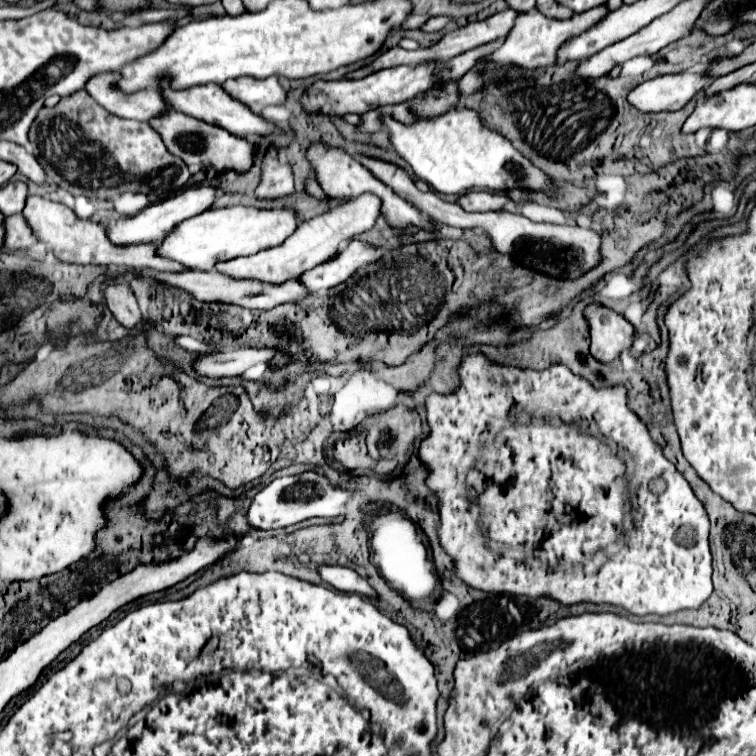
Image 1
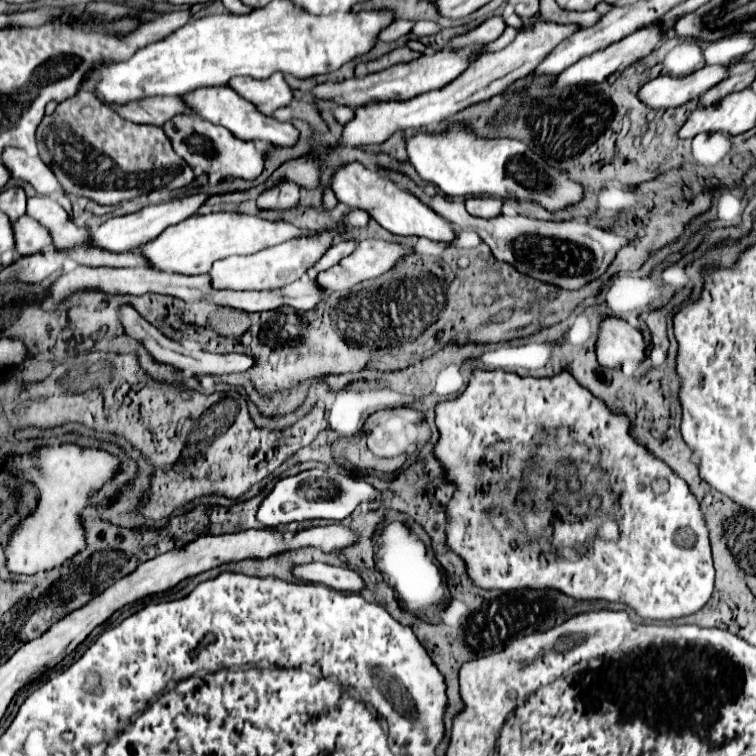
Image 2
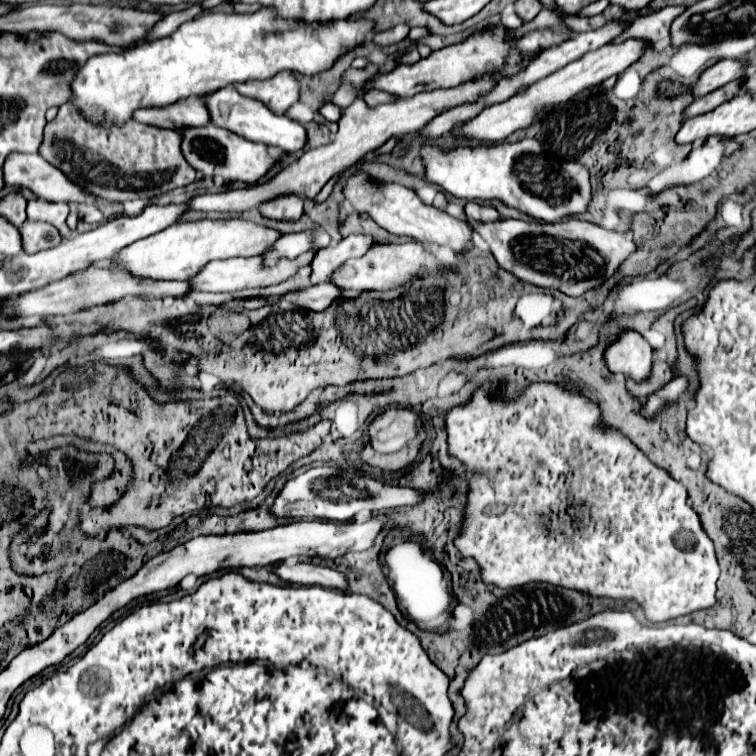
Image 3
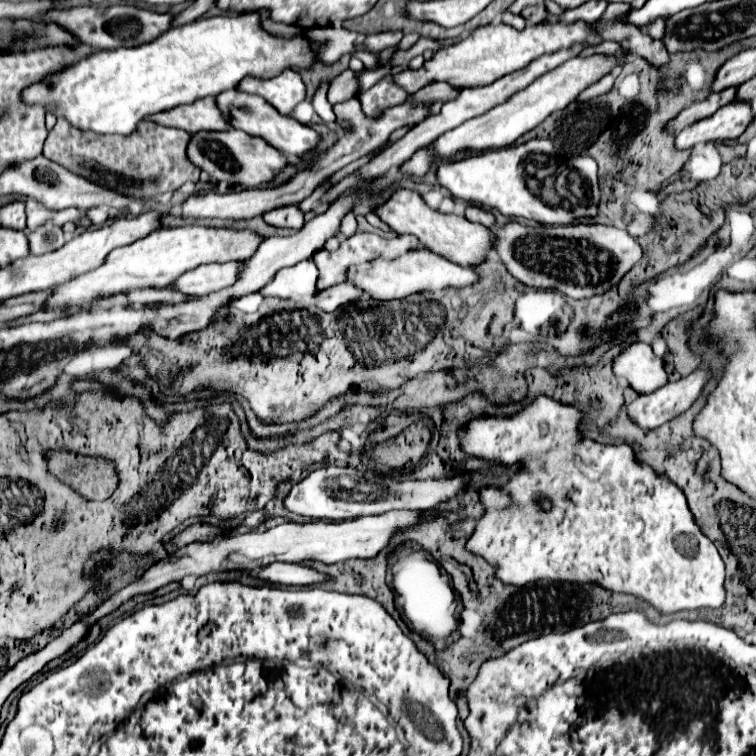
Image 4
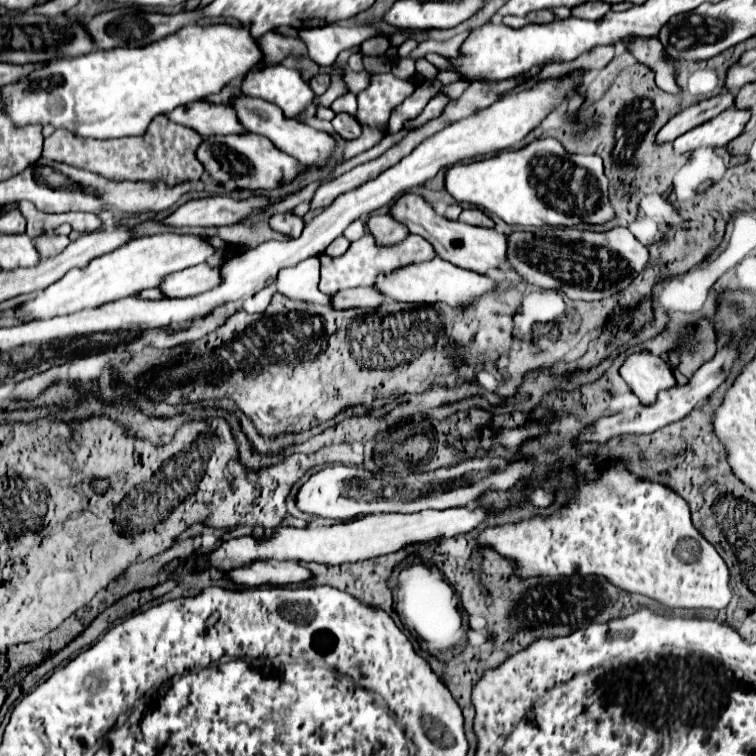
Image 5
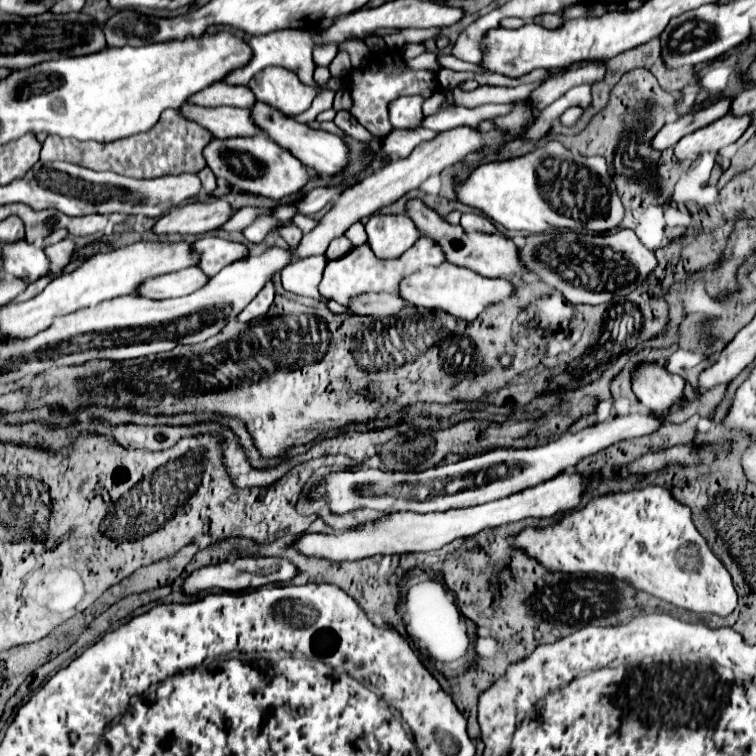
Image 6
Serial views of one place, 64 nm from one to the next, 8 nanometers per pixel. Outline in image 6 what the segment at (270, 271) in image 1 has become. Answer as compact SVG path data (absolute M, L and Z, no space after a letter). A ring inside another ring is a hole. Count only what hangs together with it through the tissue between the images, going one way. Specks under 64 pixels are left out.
M198 266L192 268L184 268L178 272L170 272L152 280L146 280L136 294L140 296L148 296L148 298L178 298L178 296L186 296L196 292L196 288L202 288L204 284L208 284L210 276L204 276L204 272L200 272Z

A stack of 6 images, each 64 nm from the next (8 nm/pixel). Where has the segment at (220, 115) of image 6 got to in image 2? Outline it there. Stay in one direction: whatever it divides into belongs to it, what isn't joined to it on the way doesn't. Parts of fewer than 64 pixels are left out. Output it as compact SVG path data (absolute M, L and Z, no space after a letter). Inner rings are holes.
M158 96L156 100L132 100L132 104L124 104L124 108L112 108L122 118L140 124L164 126L174 114L188 112L188 106L180 100L180 96Z

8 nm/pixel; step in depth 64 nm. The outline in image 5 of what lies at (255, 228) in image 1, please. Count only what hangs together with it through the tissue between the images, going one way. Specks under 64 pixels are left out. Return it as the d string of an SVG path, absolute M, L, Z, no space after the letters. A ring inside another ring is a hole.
M174 232L136 238L124 244L122 248L92 260L84 270L70 270L62 280L48 286L36 300L30 300L20 310L16 310L14 316L30 322L30 320L48 320L54 316L72 314L82 308L96 308L104 302L114 302L114 300L138 294L144 288L158 288L164 276L170 276L172 272L180 272L188 266L202 264L214 254L222 254L224 262L232 258L232 254L212 248L208 240L210 240L208 236L174 234Z

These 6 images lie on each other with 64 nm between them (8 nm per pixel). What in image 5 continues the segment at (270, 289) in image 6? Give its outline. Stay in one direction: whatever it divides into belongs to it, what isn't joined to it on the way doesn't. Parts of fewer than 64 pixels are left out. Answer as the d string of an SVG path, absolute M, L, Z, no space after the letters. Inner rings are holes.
M264 288L262 292L258 292L258 294L256 294L256 296L252 296L250 300L246 300L244 310L246 310L246 312L250 312L250 314L264 312L264 310L266 310L266 306L268 306L268 302L270 302L270 298L272 298L272 294L274 294L274 288Z

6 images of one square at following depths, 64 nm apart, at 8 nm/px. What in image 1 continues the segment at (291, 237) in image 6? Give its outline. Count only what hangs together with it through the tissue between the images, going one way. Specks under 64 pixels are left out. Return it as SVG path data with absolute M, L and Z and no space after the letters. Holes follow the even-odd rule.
M270 146L262 158L260 182L254 190L258 198L278 198L294 192L294 176L282 154Z

